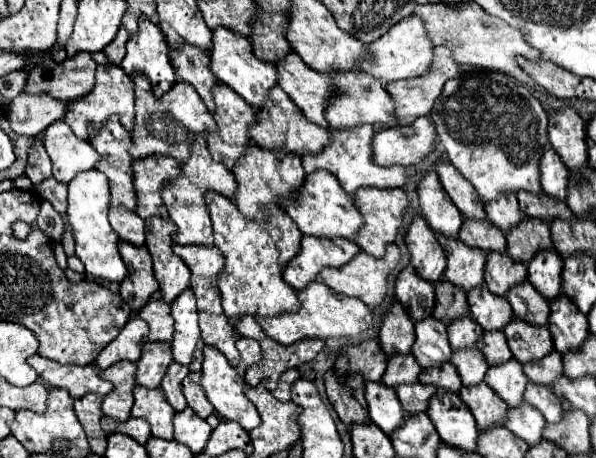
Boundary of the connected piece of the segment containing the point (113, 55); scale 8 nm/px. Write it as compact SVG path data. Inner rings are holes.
M121 27L121 29L119 29L119 33L117 33L117 37L113 39L113 43L109 43L109 47L105 47L105 49L103 49L103 53L107 55L107 59L109 59L111 63L117 63L117 65L121 63L121 59L125 57L125 47L129 37L130 34Z

